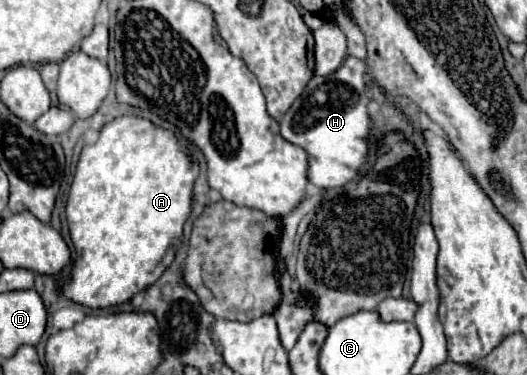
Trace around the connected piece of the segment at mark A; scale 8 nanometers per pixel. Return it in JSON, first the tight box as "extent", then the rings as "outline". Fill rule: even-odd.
{"extent":[60,115,198,309],"outline":[[[122,115],[106,123],[94,145],[82,149],[70,195],[66,203],[66,221],[76,249],[72,271],[60,283],[66,299],[90,307],[106,309],[130,301],[136,293],[158,281],[182,243],[182,227],[192,209],[192,185],[198,177],[198,165],[180,149],[172,131],[160,129],[146,119]]]}

